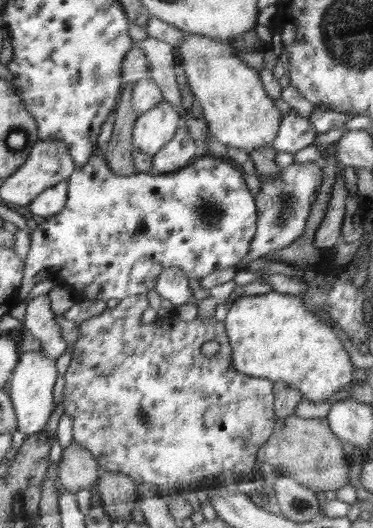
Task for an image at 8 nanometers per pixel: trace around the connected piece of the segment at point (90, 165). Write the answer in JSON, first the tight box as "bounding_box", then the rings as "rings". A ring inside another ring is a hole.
{"bounding_box":[20,153,256,304],"rings":[[[99,153],[78,168],[67,180],[65,207],[41,224],[33,225],[30,249],[25,261],[25,275],[20,290],[23,304],[30,289],[37,284],[35,274],[45,267],[71,267],[73,290],[78,300],[117,299],[147,294],[155,287],[167,267],[180,267],[188,279],[198,279],[216,269],[235,268],[249,252],[256,235],[256,198],[249,192],[245,179],[226,159],[211,154],[199,155],[191,164],[177,172],[152,174],[137,172],[135,175],[115,174]]]}

